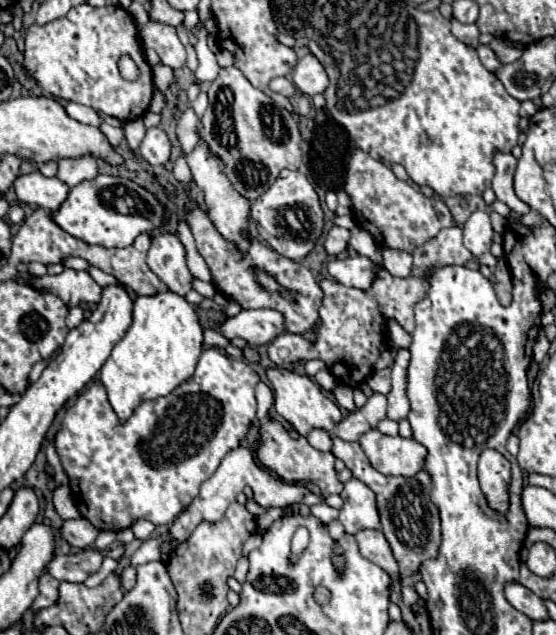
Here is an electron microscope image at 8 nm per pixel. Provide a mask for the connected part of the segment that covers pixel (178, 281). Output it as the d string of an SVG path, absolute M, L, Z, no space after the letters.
M170 232L154 236L146 264L172 292L186 296L186 292L192 288L192 274L186 266L186 250L178 236Z

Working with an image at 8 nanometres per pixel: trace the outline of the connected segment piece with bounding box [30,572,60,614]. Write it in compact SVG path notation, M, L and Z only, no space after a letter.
M48 572L42 574L40 580L38 580L38 590L40 590L40 594L38 594L38 598L32 602L30 610L32 610L34 614L38 614L40 610L44 610L44 608L48 608L48 606L54 606L54 604L56 604L56 598L58 598L58 586L60 586L60 582L58 582L56 578L52 578Z

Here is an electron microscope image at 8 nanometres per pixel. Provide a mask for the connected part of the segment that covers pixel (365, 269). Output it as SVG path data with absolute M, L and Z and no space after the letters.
M364 256L328 262L328 274L336 282L348 288L358 288L358 290L368 290L368 286L372 286L372 280L374 280L372 268L374 264Z

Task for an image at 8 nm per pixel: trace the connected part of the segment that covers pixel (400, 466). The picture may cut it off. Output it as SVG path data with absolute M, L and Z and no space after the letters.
M372 428L358 438L372 466L386 476L414 476L424 466L426 448L416 440L402 436L386 436Z

